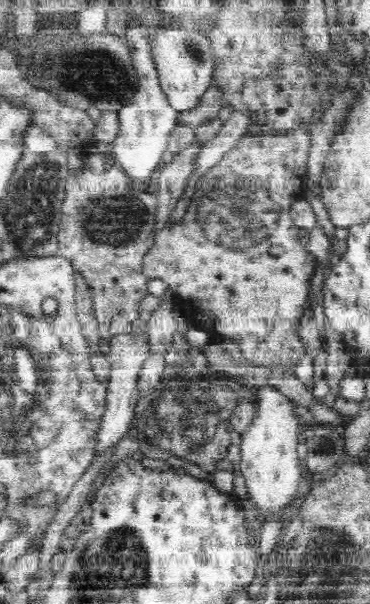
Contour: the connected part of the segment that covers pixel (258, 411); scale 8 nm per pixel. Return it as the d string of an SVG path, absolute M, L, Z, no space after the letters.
M259 386L254 390L255 407L252 418L248 420L246 430L241 432L241 475L246 479L249 498L265 515L264 521L271 513L279 513L295 496L301 482L298 453L298 428L300 415L296 414L297 404L282 391L268 386Z

